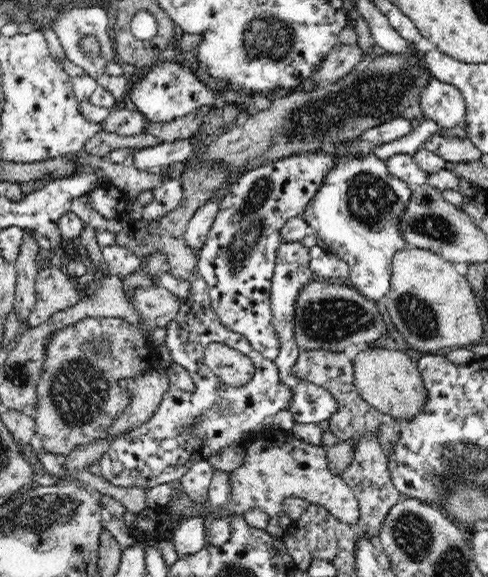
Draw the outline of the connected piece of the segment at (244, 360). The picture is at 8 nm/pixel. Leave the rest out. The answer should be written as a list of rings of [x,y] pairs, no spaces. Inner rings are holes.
[[[213,342],[204,351],[204,364],[225,385],[245,386],[255,375],[255,366],[249,357],[230,346]]]

